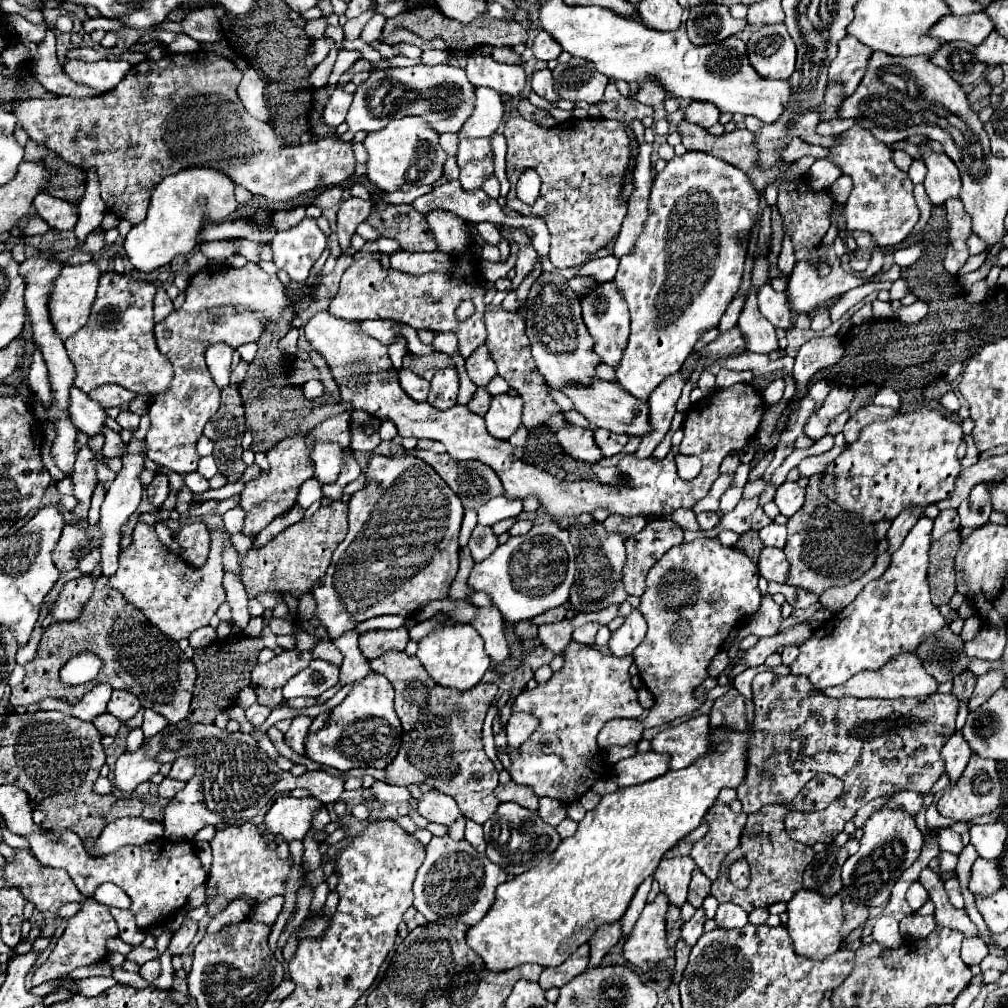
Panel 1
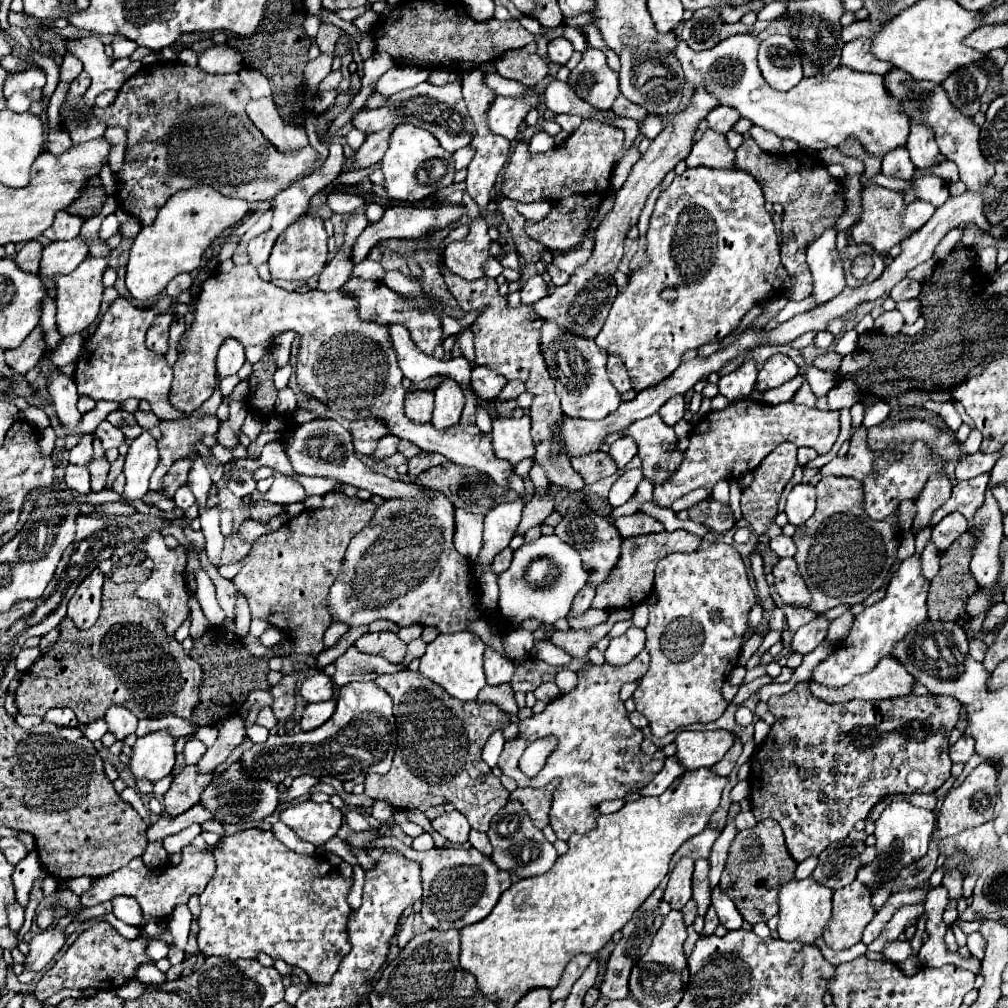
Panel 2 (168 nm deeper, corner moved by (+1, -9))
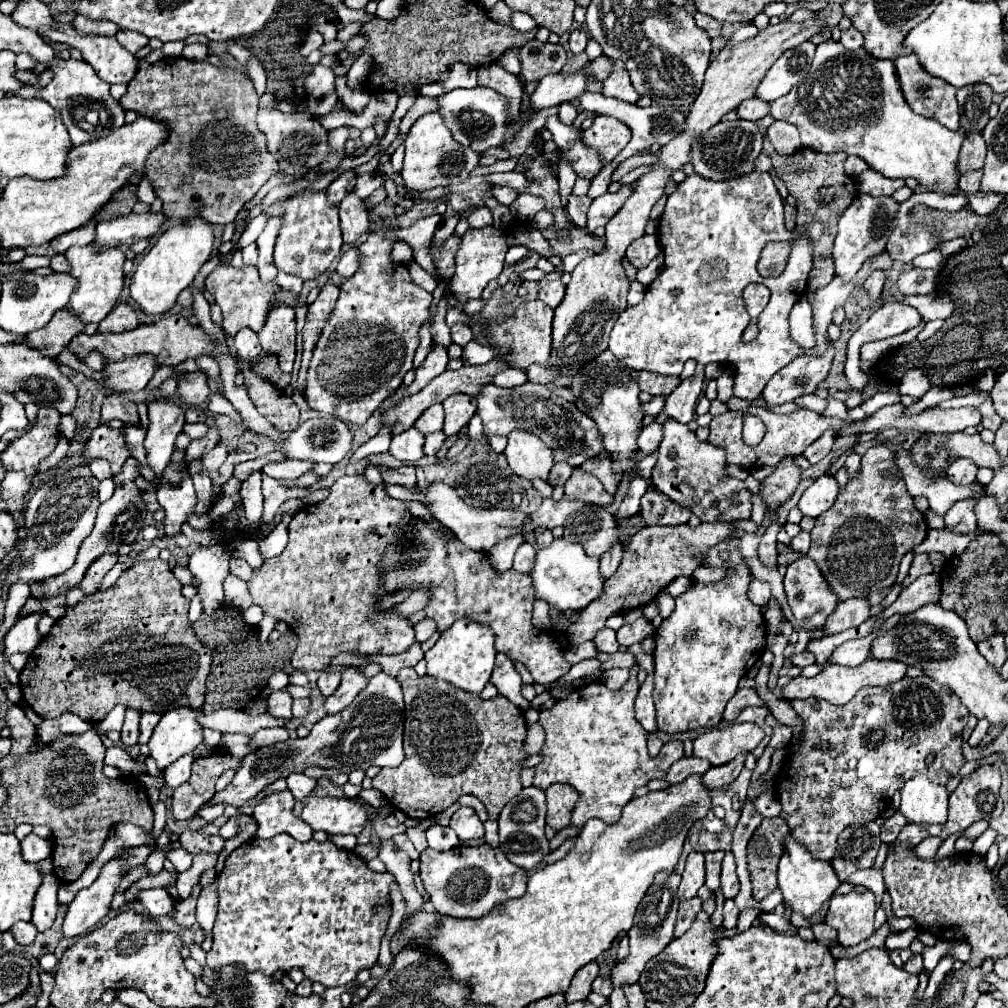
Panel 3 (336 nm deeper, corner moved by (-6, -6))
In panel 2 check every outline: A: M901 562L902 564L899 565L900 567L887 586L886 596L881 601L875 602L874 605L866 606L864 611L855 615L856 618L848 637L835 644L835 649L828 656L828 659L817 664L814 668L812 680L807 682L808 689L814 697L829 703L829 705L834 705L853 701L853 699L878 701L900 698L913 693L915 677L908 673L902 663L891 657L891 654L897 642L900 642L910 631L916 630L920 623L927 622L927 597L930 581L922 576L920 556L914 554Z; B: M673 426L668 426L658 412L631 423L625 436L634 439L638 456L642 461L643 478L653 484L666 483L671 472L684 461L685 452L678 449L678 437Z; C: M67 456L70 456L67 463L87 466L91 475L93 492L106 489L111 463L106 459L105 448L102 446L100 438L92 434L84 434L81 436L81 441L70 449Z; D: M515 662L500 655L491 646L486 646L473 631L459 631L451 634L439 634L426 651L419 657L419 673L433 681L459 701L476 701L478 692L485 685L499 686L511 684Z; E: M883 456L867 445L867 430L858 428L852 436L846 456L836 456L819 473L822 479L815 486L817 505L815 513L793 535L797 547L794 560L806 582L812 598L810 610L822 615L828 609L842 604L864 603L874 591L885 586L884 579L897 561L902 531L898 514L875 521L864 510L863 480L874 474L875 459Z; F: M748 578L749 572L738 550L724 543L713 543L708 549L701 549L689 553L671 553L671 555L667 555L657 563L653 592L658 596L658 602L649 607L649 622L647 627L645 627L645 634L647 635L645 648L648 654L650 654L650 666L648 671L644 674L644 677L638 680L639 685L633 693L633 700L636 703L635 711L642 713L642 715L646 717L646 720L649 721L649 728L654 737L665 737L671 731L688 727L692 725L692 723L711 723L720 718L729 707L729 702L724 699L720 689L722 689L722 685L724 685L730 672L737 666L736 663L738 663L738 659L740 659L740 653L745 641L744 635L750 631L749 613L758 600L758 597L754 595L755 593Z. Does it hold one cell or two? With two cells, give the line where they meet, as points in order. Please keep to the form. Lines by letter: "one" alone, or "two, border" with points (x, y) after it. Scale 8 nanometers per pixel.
A: two, border (890, 656), (884, 656), (866, 673), (855, 675), (841, 686), (826, 686), (812, 681)
B: one
C: two, border (93, 436), (92, 460), (87, 466)
D: two, border (487, 646), (482, 657), (484, 678), (487, 684)
E: two, border (822, 476), (847, 475), (862, 482)
F: one

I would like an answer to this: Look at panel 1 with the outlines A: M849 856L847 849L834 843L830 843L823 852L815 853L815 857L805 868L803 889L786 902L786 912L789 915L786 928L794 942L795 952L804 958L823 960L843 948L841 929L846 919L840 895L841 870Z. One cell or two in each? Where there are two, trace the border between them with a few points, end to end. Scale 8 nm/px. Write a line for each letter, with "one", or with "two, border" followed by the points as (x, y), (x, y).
A: two, border (803, 889), (815, 890), (824, 898), (829, 898), (839, 893)

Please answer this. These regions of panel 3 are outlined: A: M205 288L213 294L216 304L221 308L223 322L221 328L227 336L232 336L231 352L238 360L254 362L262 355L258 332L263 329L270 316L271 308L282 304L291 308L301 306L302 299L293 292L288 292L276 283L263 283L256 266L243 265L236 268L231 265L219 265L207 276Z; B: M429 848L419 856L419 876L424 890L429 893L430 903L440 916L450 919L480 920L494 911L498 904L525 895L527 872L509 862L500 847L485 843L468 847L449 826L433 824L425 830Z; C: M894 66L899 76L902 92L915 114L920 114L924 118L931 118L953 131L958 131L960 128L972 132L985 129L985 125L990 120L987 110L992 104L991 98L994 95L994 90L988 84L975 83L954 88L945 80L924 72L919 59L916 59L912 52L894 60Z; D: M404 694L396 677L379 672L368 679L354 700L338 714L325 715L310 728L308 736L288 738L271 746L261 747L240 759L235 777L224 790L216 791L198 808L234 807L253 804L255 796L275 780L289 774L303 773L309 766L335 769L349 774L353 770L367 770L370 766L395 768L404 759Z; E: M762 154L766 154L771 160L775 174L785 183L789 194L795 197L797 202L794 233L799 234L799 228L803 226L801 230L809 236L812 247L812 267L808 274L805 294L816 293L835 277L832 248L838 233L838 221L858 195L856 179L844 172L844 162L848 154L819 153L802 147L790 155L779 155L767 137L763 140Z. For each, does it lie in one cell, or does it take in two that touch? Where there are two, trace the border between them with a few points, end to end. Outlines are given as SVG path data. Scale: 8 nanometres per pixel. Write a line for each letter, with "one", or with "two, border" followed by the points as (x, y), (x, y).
A: two, border (257, 333), (248, 327), (243, 327), (232, 336)
B: two, border (461, 844), (446, 850), (429, 848)
C: two, border (956, 88), (955, 98), (960, 127)
D: one
E: one

